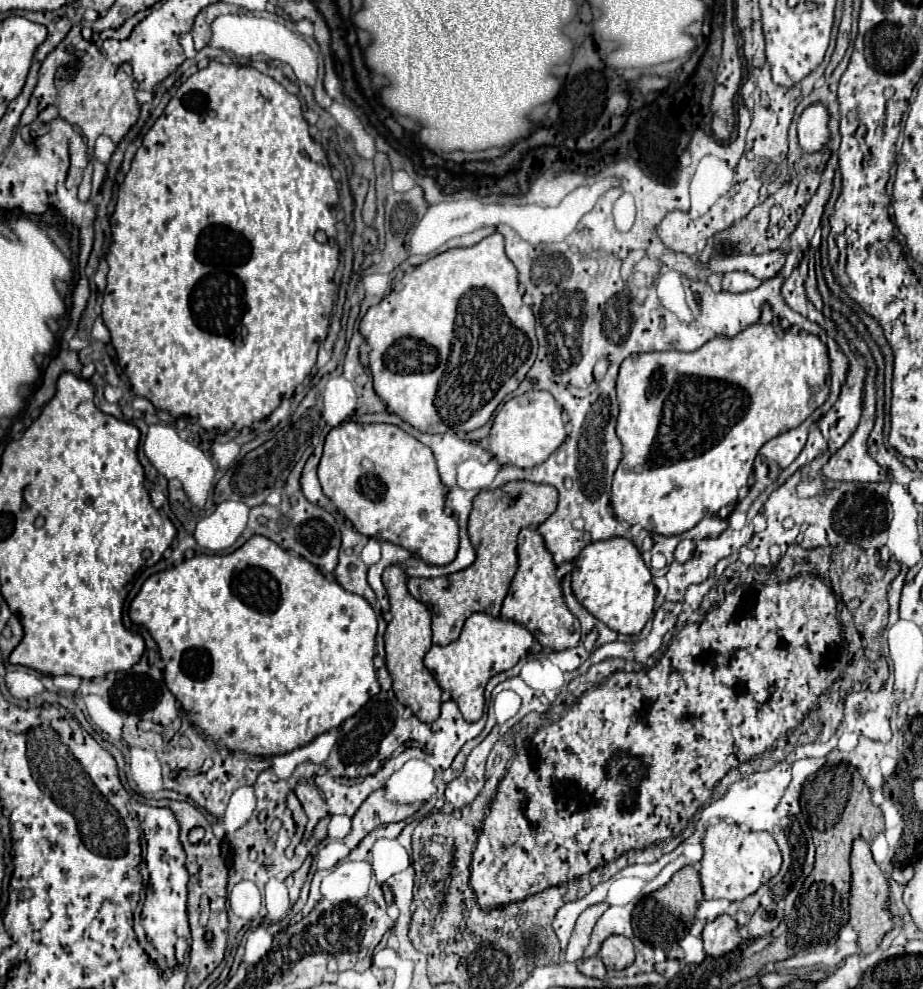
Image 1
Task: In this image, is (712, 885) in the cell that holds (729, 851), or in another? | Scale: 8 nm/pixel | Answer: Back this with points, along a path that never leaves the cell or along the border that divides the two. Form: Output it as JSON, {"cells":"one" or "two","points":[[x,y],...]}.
{"cells":"one","points":[[710,861]]}

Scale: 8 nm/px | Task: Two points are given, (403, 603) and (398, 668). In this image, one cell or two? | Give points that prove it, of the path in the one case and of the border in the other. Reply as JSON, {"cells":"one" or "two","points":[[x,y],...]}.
{"cells":"one","points":[[402,634]]}

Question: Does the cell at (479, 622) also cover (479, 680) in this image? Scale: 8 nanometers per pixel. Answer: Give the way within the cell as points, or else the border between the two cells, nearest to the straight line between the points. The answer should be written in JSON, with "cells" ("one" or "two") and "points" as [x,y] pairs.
{"cells":"one","points":[[487,622],[473,660]]}

